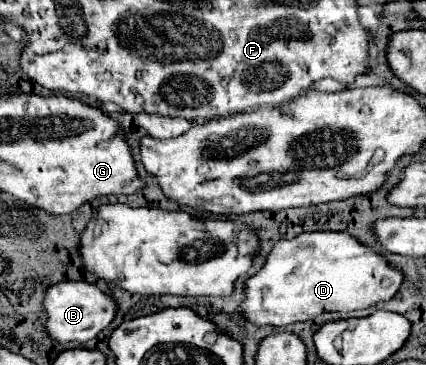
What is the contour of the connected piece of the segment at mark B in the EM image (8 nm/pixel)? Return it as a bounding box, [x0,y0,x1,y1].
[44,281,116,343]

